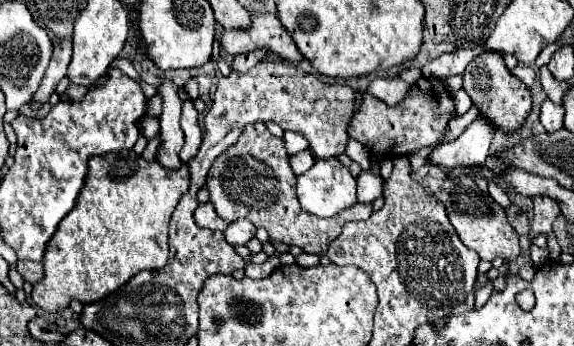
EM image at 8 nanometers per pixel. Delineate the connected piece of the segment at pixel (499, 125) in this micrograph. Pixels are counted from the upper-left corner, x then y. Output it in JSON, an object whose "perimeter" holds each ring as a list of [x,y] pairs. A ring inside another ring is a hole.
{"perimeter":[[[483,53],[477,59],[473,59],[463,73],[463,89],[471,97],[473,105],[481,109],[481,115],[489,119],[489,123],[495,125],[495,129],[503,131],[505,135],[519,131],[525,123],[525,117],[531,113],[529,89],[509,73],[499,53]]]}

